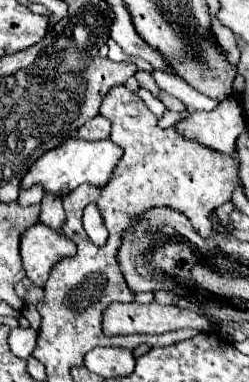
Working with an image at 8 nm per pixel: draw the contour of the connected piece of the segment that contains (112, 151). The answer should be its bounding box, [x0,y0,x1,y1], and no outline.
[22,139,122,197]

